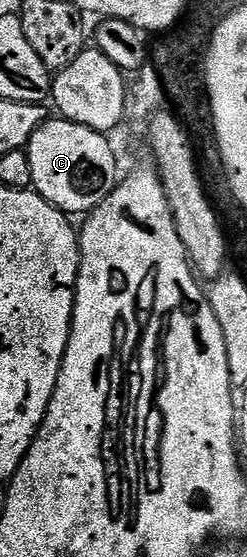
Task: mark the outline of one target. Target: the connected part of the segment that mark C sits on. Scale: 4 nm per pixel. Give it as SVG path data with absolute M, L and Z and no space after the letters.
M64 119L46 120L33 132L27 146L31 163L32 188L47 203L66 215L92 213L118 185L116 157L108 147L106 134Z

